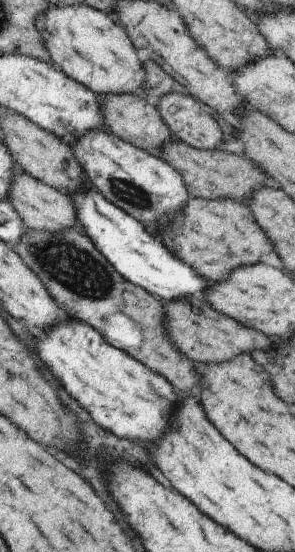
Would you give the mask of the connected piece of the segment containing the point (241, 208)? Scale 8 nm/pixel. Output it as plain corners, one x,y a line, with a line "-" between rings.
189,196
169,226
161,230
159,239
172,256
214,283
225,280
233,268
257,263
260,256
273,251
271,242
255,223
245,202
224,197
203,199

